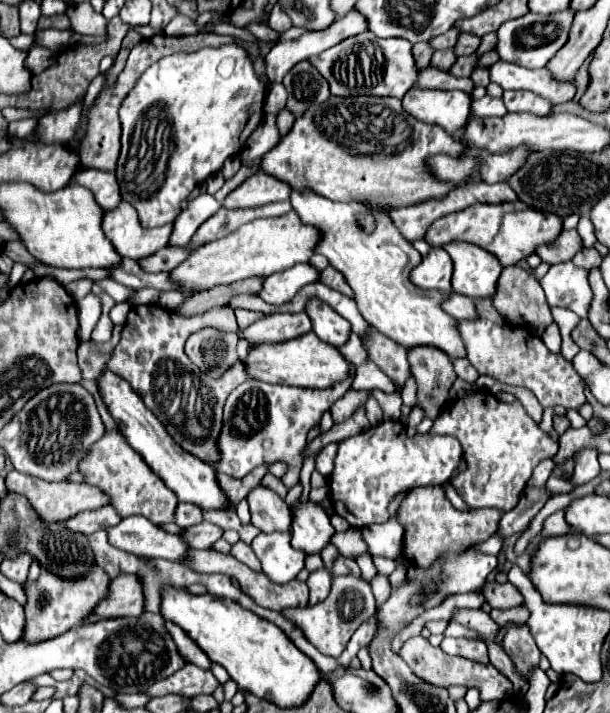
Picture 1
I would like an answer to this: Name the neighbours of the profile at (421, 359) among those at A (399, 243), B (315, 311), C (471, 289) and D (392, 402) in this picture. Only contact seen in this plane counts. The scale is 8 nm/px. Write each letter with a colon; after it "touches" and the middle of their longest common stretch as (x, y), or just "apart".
A: touches (434, 348)
B: apart
C: apart
D: apart

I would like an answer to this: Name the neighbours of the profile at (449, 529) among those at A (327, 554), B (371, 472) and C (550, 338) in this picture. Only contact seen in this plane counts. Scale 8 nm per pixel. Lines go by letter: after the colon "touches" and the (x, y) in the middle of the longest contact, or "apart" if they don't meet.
A: apart
B: touches (424, 485)
C: apart

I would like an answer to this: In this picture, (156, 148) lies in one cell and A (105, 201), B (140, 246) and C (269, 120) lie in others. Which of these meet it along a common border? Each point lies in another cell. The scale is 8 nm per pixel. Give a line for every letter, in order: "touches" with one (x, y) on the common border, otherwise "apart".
A: touches (118, 186)
B: touches (139, 218)
C: touches (251, 133)

